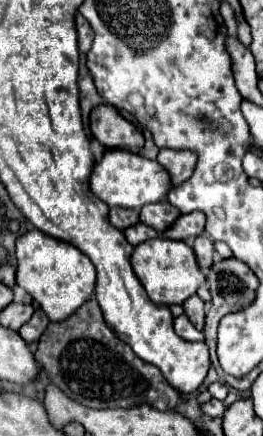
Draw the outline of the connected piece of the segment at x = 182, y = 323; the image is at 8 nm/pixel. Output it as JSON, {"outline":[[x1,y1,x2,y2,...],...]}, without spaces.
{"outline":[[180,315,180,317,174,319,174,329,176,329,176,333,178,333,182,339,186,339,186,341,202,341,202,339,204,339,202,333,196,331,194,325,188,321,186,315]]}

